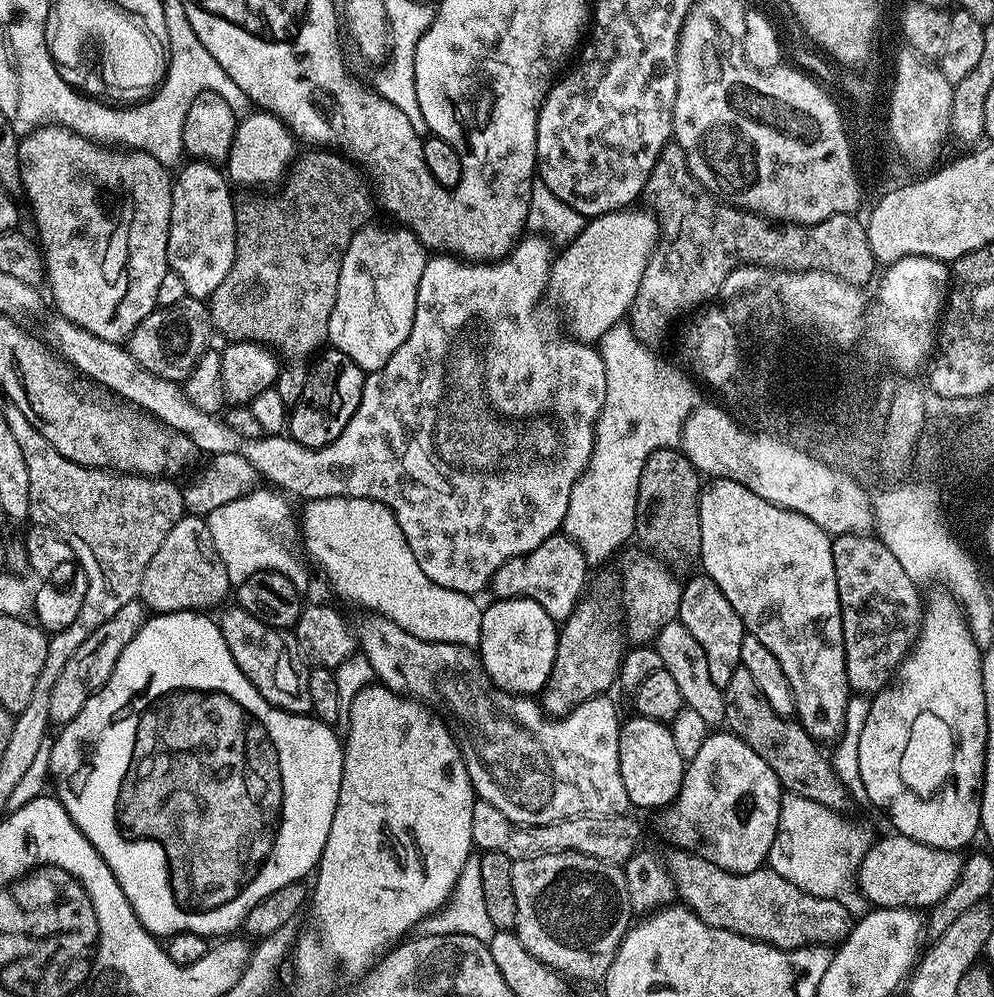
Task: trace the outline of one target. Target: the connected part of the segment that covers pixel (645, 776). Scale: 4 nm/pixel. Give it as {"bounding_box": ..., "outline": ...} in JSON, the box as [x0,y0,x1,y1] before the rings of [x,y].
{"bounding_box":[618,715,686,810],"outline":[[[633,715],[620,726],[618,738],[618,766],[622,774],[622,786],[626,786],[629,805],[635,808],[663,810],[675,800],[684,781],[686,761],[674,743],[669,725],[645,716]]]}

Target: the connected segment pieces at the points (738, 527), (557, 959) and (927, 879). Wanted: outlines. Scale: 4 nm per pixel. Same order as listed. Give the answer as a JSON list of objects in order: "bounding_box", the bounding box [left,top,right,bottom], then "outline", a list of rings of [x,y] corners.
[{"bounding_box":[700,479,848,742],"outline":[[[713,479],[700,493],[700,550],[703,571],[726,594],[742,618],[747,635],[758,638],[782,666],[796,703],[795,715],[817,742],[832,740],[844,728],[848,716],[848,675],[842,638],[842,606],[838,602],[838,582],[834,578],[833,537],[810,518],[789,508],[779,508],[766,498],[746,490],[733,480]]]},{"bounding_box":[512,852,634,981],"outline":[[[544,852],[541,856],[513,860],[512,881],[514,902],[518,902],[518,918],[514,931],[522,946],[526,946],[526,950],[534,954],[534,958],[541,960],[547,968],[559,972],[565,978],[573,981],[603,981],[634,920],[630,898],[626,894],[623,867],[581,852]]]},{"bounding_box":[858,834,964,910],"outline":[[[899,834],[891,835],[882,837],[877,844],[875,841],[864,855],[863,862],[860,863],[858,886],[869,903],[876,908],[927,910],[942,902],[942,898],[950,894],[954,882],[958,882],[958,874],[964,865],[961,853],[951,848],[926,846],[922,842],[914,842],[914,838],[906,838]]]}]

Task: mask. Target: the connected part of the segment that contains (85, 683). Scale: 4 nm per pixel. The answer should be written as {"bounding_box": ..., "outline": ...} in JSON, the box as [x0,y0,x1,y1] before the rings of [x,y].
{"bounding_box":[48,599,146,726],"outline":[[[139,599],[126,602],[126,606],[122,606],[122,610],[114,614],[114,618],[102,622],[102,626],[98,626],[98,630],[94,630],[94,634],[90,634],[90,638],[86,638],[82,646],[78,646],[74,658],[70,658],[66,666],[62,666],[62,674],[58,674],[58,682],[54,682],[54,690],[50,690],[48,718],[53,725],[63,726],[71,722],[78,714],[78,710],[82,710],[82,706],[86,706],[88,699],[108,681],[122,650],[130,646],[134,634],[138,634],[138,630],[144,625],[146,613],[140,603]]]}

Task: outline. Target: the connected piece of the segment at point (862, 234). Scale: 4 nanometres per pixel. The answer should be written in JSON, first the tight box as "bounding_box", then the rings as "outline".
{"bounding_box":[630,142,878,346],"outline":[[[674,142],[665,144],[658,154],[642,196],[645,201],[648,199],[647,207],[656,218],[660,237],[642,274],[640,289],[632,302],[630,323],[633,334],[643,344],[649,346],[662,343],[667,338],[672,323],[679,316],[684,316],[687,312],[695,313],[694,310],[699,304],[704,304],[707,300],[716,300],[727,275],[745,265],[757,265],[764,269],[775,269],[781,272],[829,272],[838,279],[855,286],[868,283],[871,285],[878,272],[877,258],[870,250],[868,229],[861,221],[859,224],[855,220],[857,218],[855,215],[839,212],[837,216],[830,216],[817,224],[786,224],[757,216],[755,212],[745,212],[743,208],[734,208],[730,204],[721,202],[711,192],[707,192],[693,178],[686,156],[682,154],[682,146]]]}

